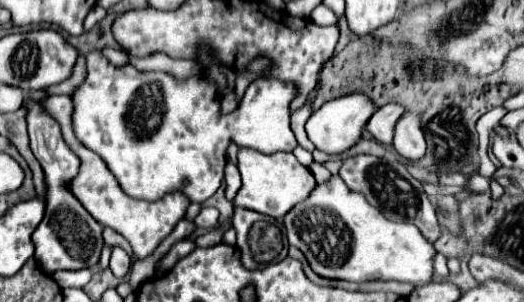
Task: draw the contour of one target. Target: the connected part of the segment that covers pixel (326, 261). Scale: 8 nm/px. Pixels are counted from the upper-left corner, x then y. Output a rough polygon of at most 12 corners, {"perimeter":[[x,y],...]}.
{"perimeter":[[339,176],[293,206],[315,274],[431,282],[435,248]]}

